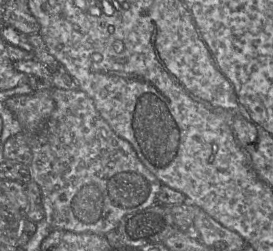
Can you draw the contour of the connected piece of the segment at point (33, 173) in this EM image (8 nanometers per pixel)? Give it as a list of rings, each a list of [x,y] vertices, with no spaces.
[[[53,88],[51,89],[51,95],[55,102],[55,108],[43,129],[36,136],[30,138],[32,161],[28,165],[28,168],[30,179],[37,183],[41,190],[41,200],[45,215],[44,220],[46,220],[52,230],[65,230],[74,233],[90,232],[106,235],[118,227],[123,217],[154,205],[157,202],[157,196],[162,183],[142,164],[133,147],[126,140],[114,133],[95,108],[93,100],[81,90]]]

